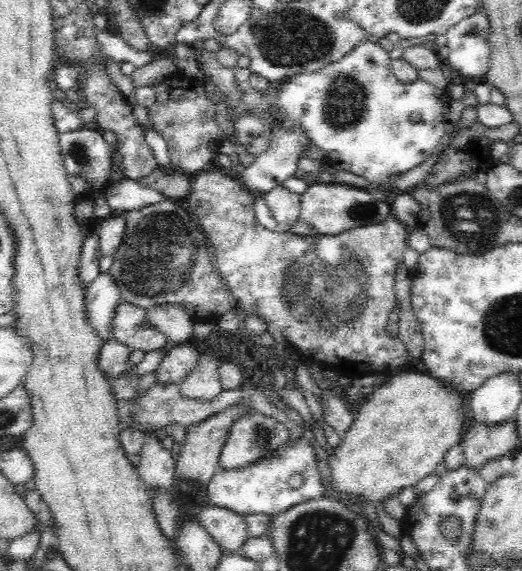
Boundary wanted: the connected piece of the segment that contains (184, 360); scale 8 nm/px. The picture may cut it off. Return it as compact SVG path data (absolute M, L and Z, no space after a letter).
M188 341L168 347L168 353L162 357L160 365L154 369L156 385L170 385L170 383L180 385L198 363L198 357L200 353Z

